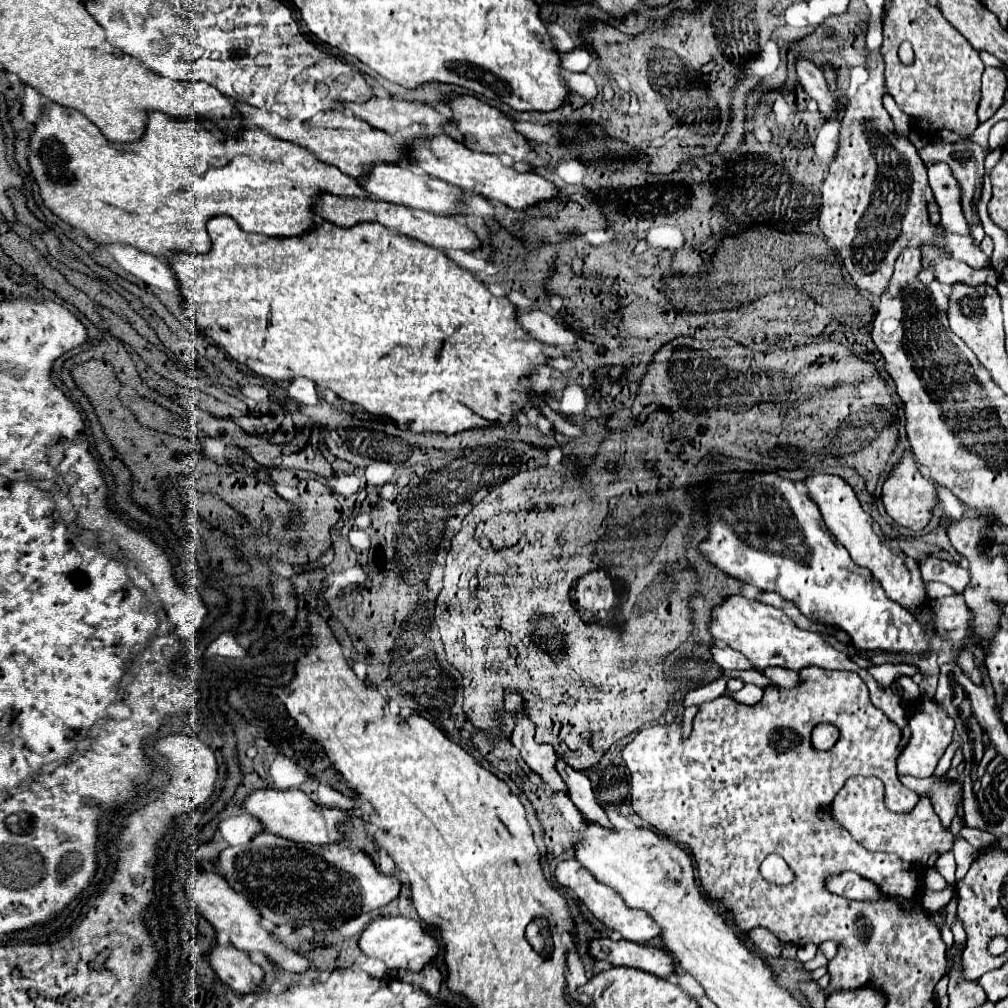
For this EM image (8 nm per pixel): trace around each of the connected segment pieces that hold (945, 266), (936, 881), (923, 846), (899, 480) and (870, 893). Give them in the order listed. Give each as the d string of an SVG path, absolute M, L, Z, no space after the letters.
M927 243L921 245L921 255L925 265L933 267L933 275L941 283L967 283L967 285L979 285L979 283L989 283L997 285L997 269L995 267L985 267L985 269L973 269L963 261L955 261L943 247Z
M929 869L927 877L925 877L925 887L927 887L927 889L933 889L933 891L941 891L941 889L947 887L947 881L945 881L937 871Z
M851 777L843 785L843 789L837 793L837 797L833 799L831 815L865 849L895 853L899 859L913 863L913 865L925 865L931 855L943 855L943 853L951 851L953 841L955 841L953 833L949 829L943 829L937 813L933 811L929 799L925 799L925 797L919 799L917 807L913 807L913 811L909 811L909 815L891 813L885 807L885 787L883 787L881 779Z
M911 453L905 455L897 465L895 469L891 471L887 483L883 485L883 503L885 503L885 509L887 513L903 527L907 529L913 529L913 531L921 531L927 523L929 523L929 517L931 517L931 507L935 503L935 487L931 481L927 481L925 477L921 477L921 473L917 471L915 463L913 463L913 457Z
M851 871L829 877L827 889L835 895L855 899L855 901L881 901L881 899L885 899L885 895L877 889L877 885L873 881L863 879Z

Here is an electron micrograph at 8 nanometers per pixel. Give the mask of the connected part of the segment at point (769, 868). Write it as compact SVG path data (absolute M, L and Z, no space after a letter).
M770 854L760 866L760 873L765 881L773 885L785 885L795 879L793 871L787 863L778 855Z

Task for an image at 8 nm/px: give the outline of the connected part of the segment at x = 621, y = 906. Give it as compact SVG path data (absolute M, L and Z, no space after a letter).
M567 859L567 861L559 861L557 863L557 869L555 869L555 879L559 885L571 889L575 893L575 897L593 913L595 919L599 919L607 929L611 931L617 931L621 933L623 939L627 941L637 941L637 943L647 943L649 939L657 937L659 935L659 925L645 913L645 911L639 911L639 909L629 909L623 899L611 889L611 887L605 887L601 883L597 883L593 879L593 875L583 867L579 865L575 859Z

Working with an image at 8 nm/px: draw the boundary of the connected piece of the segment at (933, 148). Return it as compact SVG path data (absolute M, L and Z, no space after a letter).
M929 143L925 145L921 151L919 151L919 157L921 159L939 159L939 161L945 161L951 169L953 169L953 175L957 177L959 185L961 185L961 205L963 205L963 213L965 213L965 219L971 227L971 235L975 239L975 243L981 243L985 231L981 227L981 221L979 221L979 215L977 215L977 203L981 199L981 187L983 187L983 159L985 159L985 151L979 147L979 145L943 145L943 143Z

